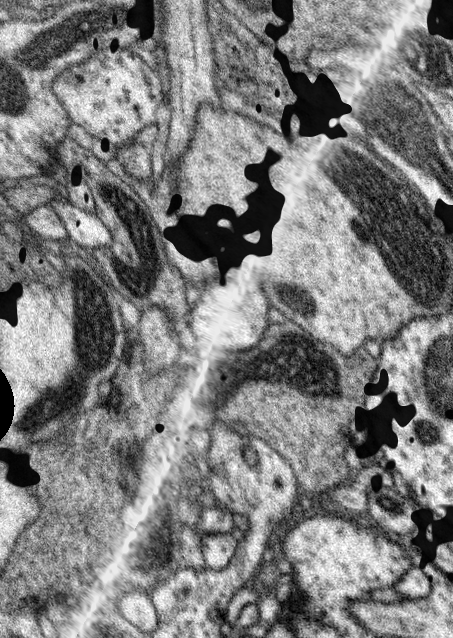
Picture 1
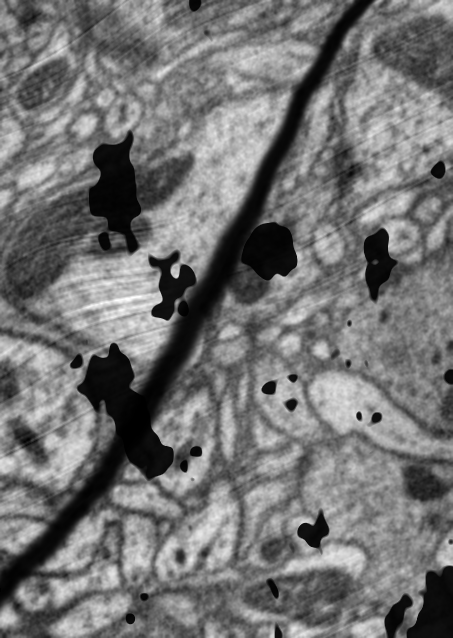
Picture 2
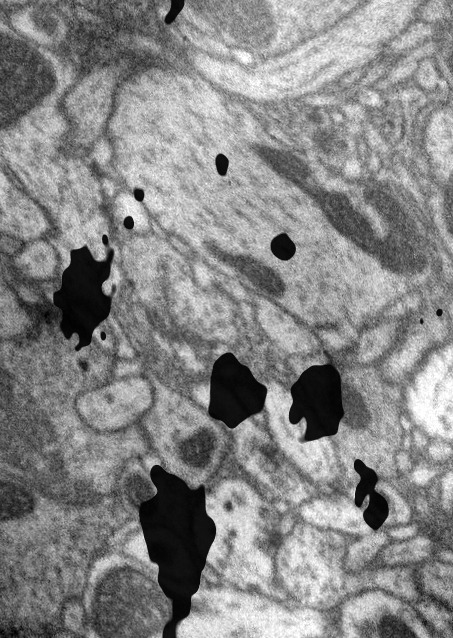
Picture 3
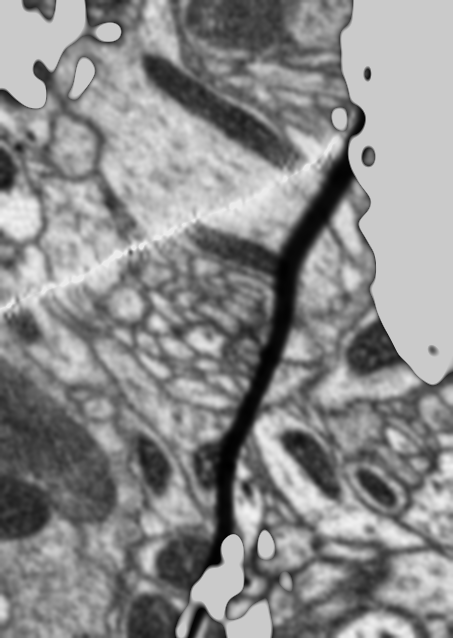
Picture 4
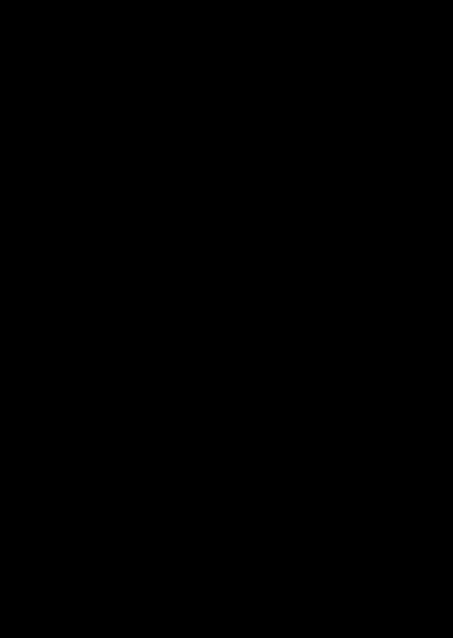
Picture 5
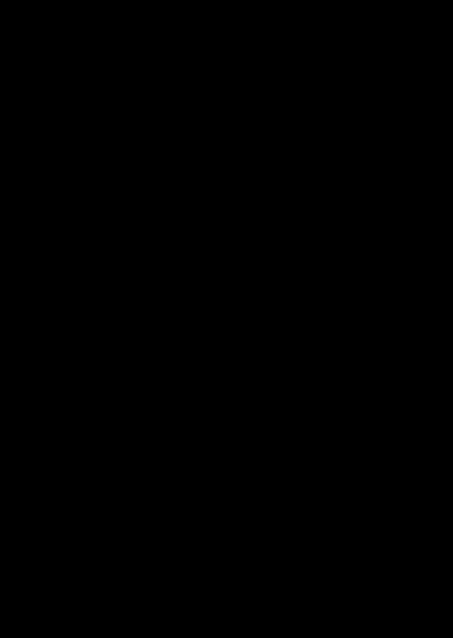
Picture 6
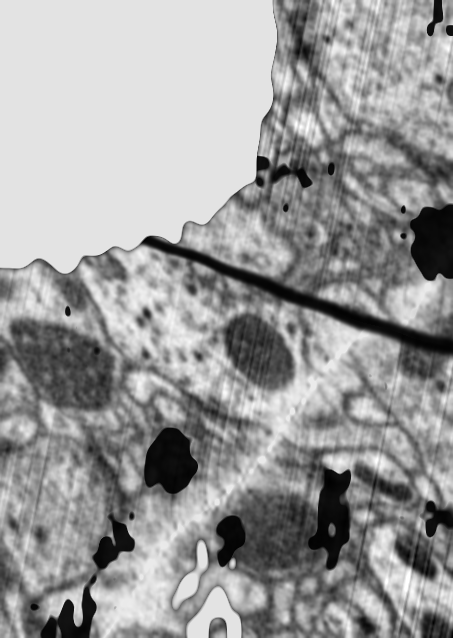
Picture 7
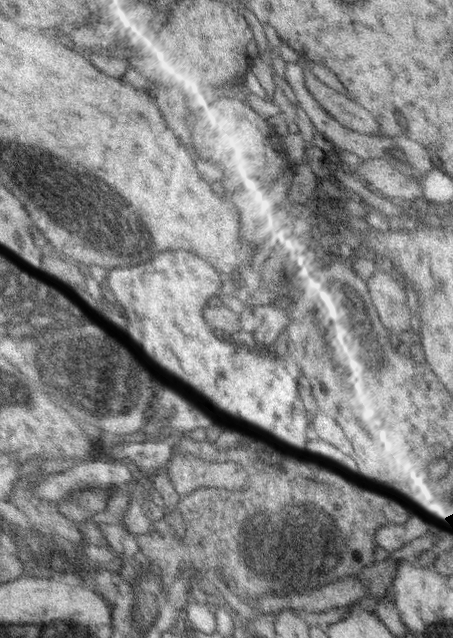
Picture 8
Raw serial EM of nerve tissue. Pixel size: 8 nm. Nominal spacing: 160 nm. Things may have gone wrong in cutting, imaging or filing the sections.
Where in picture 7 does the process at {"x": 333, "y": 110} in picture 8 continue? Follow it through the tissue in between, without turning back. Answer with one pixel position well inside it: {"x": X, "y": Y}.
{"x": 381, "y": 150}

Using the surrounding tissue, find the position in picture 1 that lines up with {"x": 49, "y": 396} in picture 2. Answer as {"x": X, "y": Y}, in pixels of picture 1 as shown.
{"x": 417, "y": 371}

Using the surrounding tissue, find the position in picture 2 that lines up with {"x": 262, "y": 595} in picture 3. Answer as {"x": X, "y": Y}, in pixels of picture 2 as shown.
{"x": 172, "y": 591}

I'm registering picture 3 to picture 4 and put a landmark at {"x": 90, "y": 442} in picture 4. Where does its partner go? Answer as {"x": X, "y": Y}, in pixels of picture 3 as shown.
{"x": 71, "y": 448}

